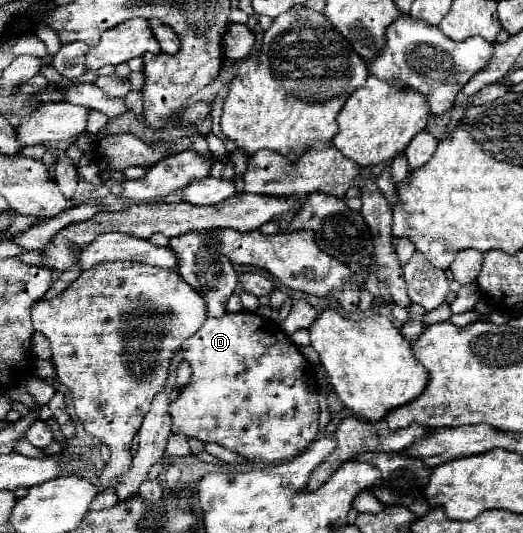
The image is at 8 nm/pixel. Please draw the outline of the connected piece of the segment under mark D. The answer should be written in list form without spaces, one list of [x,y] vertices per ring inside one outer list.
[[[240,311],[234,315],[226,313],[220,319],[208,319],[202,329],[182,345],[184,361],[190,363],[192,377],[180,389],[178,399],[170,403],[172,433],[180,433],[202,443],[218,443],[240,453],[248,461],[276,463],[300,455],[318,439],[318,385],[312,383],[310,363],[286,333],[266,327],[250,333],[248,317],[260,315]]]

